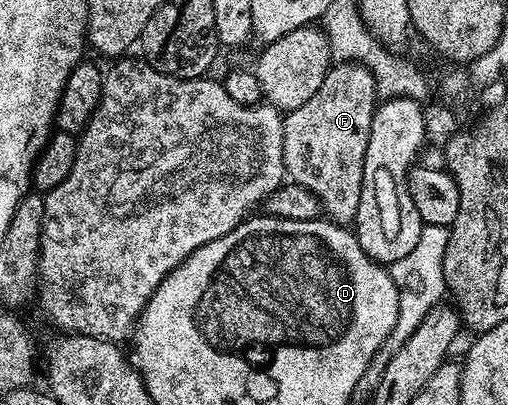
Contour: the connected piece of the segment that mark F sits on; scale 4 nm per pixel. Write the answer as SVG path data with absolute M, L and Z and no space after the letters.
M340 62L328 69L314 98L284 116L282 152L287 175L291 183L317 196L323 215L334 224L351 225L358 214L363 163L377 105L371 70L355 62Z

